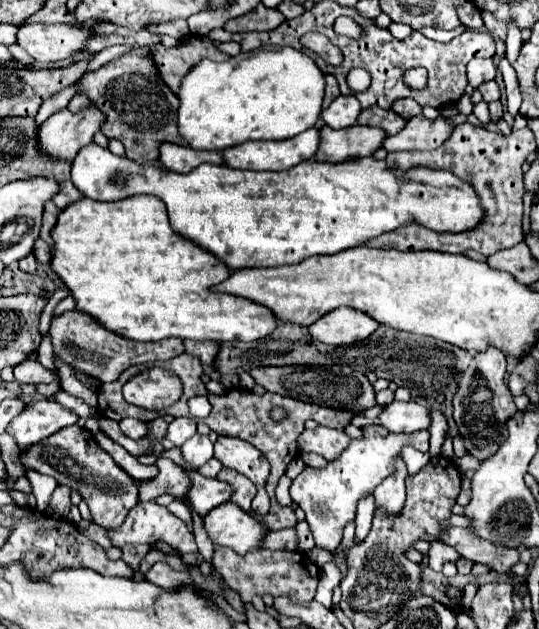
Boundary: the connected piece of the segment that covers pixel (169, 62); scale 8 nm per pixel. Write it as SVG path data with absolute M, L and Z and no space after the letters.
M196 36L196 38L180 40L180 44L172 46L172 48L164 48L162 44L152 46L150 48L150 58L156 64L156 70L162 78L162 82L166 82L166 86L172 92L178 92L180 78L186 74L186 70L196 66L202 58L228 60L230 56L220 52L216 48L216 44L210 42L208 38Z

